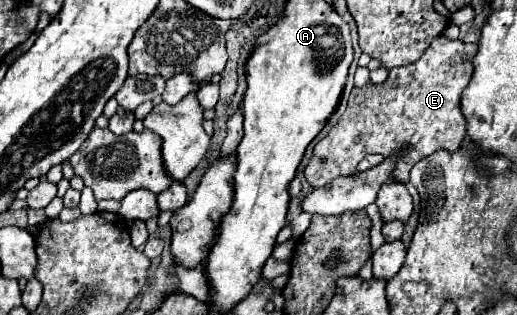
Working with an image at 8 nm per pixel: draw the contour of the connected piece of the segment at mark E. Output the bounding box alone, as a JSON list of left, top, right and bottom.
[305,37,477,187]

